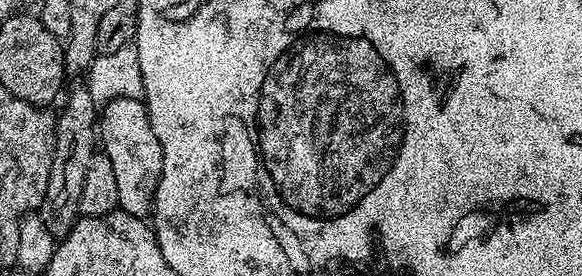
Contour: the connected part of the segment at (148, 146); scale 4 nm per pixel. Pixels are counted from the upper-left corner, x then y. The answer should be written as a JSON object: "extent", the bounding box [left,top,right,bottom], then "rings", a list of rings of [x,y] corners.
{"extent":[99,97,163,218],"rings":[[[117,97],[103,106],[99,113],[99,145],[115,171],[119,208],[136,217],[148,218],[163,171],[163,151],[159,139],[155,139],[155,131],[151,131],[149,112],[141,97]]]}

